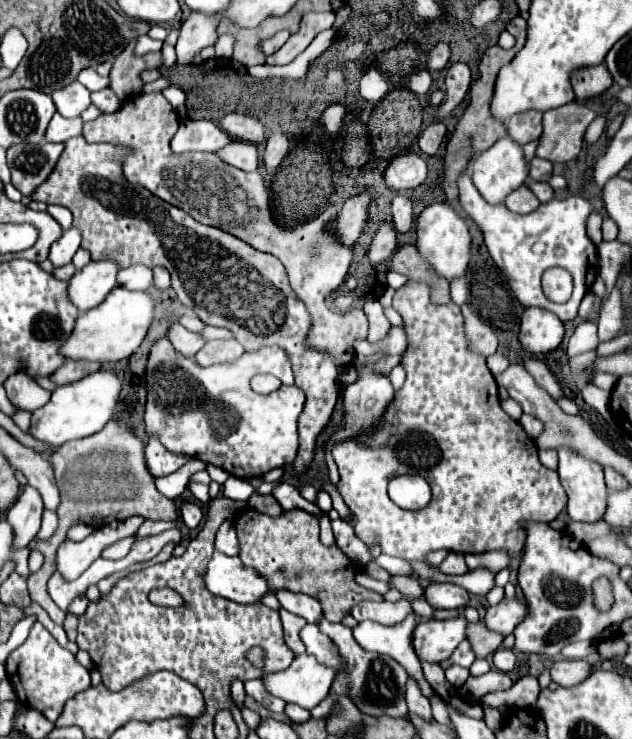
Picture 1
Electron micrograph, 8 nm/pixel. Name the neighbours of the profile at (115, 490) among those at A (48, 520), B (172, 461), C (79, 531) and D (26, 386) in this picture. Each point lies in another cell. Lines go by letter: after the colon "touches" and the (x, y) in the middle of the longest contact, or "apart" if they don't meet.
A: touches (54, 532)
B: touches (145, 463)
C: touches (77, 524)
D: apart

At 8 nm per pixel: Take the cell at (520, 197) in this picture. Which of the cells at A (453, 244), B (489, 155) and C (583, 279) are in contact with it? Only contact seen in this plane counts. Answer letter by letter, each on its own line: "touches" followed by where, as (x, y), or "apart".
A: apart
B: touches (514, 190)
C: touches (518, 212)

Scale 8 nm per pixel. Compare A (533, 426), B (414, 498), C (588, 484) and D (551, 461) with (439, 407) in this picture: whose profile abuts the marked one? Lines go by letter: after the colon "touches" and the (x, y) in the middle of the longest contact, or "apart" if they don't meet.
A: touches (525, 430)
B: touches (408, 508)
C: touches (562, 487)
D: touches (543, 463)

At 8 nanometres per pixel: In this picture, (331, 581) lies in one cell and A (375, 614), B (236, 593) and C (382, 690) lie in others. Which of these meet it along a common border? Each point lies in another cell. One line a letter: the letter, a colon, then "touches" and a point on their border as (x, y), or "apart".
A: touches (363, 600)
B: touches (257, 572)
C: touches (330, 620)

